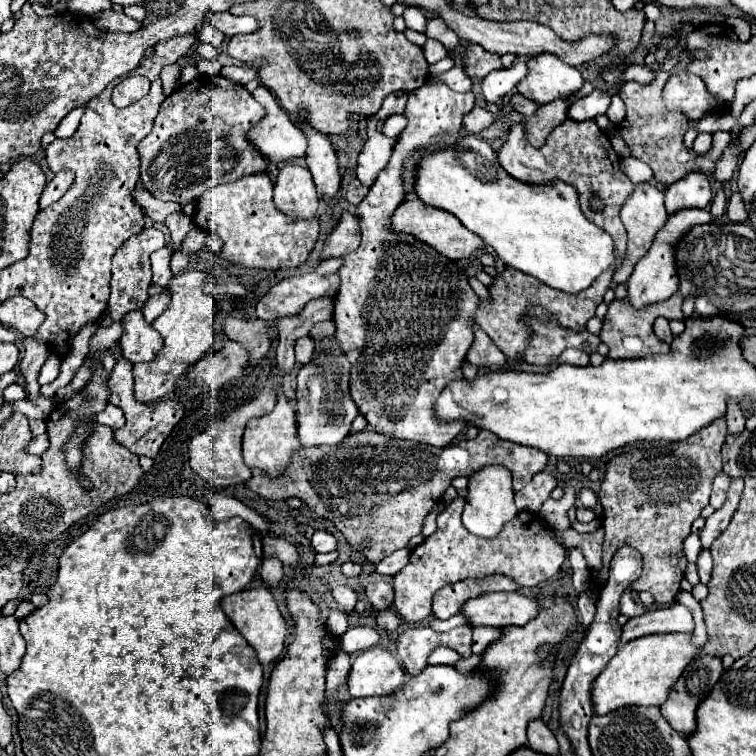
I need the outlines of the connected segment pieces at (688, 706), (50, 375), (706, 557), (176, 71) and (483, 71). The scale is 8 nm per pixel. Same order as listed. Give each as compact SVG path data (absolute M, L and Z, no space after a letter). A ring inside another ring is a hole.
M698 653L692 663L682 671L682 675L678 677L678 681L672 685L666 703L660 707L664 719L682 735L690 735L696 727L696 707L698 703L712 691L712 687L716 685L718 677L722 673L722 659L720 657L712 657L706 653Z
M52 353L52 355L46 359L46 363L42 365L42 369L40 369L38 383L40 383L40 385L52 383L52 381L58 377L58 369L60 369L60 357Z
M703 549L697 559L698 575L700 582L703 584L708 584L712 568L713 568L713 559L708 549Z
M170 65L170 67L162 69L162 91L164 91L166 97L178 87L178 83L180 83L180 73L182 73L180 65Z
M466 43L466 51L462 55L462 65L464 65L464 73L470 79L474 79L474 77L484 79L490 71L504 69L500 55L490 53L474 43Z

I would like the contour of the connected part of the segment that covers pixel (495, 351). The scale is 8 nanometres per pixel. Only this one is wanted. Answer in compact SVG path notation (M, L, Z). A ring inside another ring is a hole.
M470 319L470 325L474 329L474 343L468 349L466 359L474 363L476 367L486 367L486 369L502 369L506 363L506 355L494 345L494 341Z

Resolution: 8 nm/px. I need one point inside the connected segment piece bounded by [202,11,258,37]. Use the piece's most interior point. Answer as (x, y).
(229, 25)

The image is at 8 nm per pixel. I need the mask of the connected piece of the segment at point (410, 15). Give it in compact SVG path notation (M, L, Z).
M410 7L402 17L404 17L408 29L420 31L420 33L426 31L426 15L424 15L424 11L420 7Z

